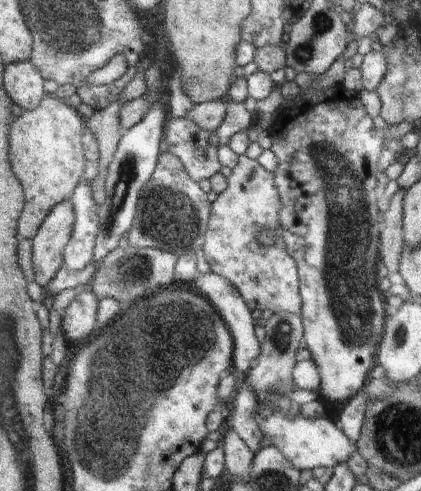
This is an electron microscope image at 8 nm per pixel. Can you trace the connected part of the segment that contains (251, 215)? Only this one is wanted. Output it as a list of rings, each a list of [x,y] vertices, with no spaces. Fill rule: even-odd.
[[[240,155],[238,164],[232,169],[229,177],[229,187],[213,203],[208,240],[203,248],[206,258],[214,272],[226,276],[237,288],[244,302],[251,312],[254,309],[263,311],[265,308],[273,313],[300,313],[302,311],[302,298],[299,296],[298,265],[291,253],[284,248],[283,234],[280,234],[281,202],[279,188],[275,185],[275,176],[272,171],[262,167],[256,159]],[[262,228],[270,228],[274,232],[275,240],[272,246],[261,245],[258,234]]]

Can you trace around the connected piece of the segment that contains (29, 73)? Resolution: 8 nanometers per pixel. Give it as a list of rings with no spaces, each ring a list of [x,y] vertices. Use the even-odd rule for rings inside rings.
[[[32,61],[8,66],[8,92],[26,110],[38,108],[48,95],[44,92],[44,80],[43,73]]]

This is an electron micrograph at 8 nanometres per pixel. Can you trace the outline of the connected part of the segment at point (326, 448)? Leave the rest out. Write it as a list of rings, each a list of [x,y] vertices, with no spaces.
[[[262,409],[253,415],[263,436],[268,436],[272,445],[283,452],[297,469],[308,474],[313,468],[320,468],[320,466],[332,468],[338,463],[347,462],[350,455],[358,451],[354,442],[344,434],[343,430],[338,430],[330,420],[324,417],[313,419],[305,417],[302,413],[291,417],[288,411],[273,411],[272,409]]]

